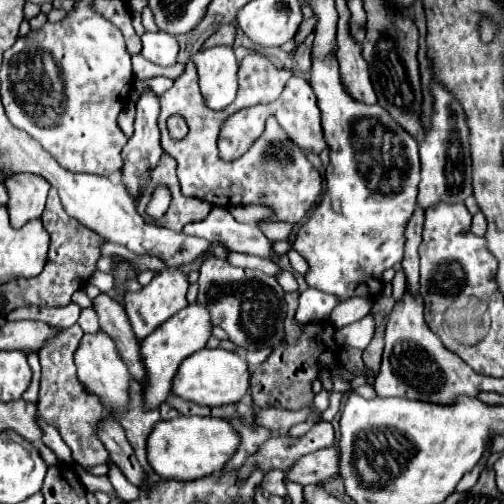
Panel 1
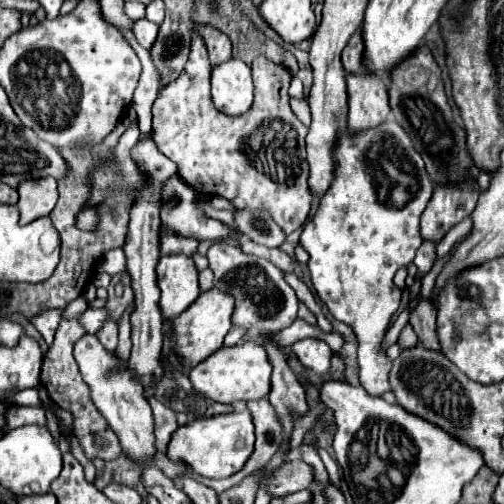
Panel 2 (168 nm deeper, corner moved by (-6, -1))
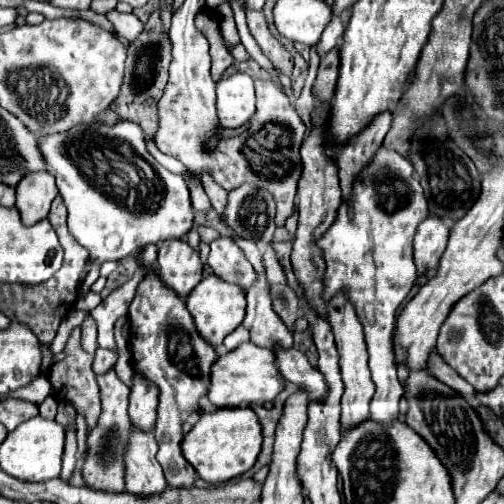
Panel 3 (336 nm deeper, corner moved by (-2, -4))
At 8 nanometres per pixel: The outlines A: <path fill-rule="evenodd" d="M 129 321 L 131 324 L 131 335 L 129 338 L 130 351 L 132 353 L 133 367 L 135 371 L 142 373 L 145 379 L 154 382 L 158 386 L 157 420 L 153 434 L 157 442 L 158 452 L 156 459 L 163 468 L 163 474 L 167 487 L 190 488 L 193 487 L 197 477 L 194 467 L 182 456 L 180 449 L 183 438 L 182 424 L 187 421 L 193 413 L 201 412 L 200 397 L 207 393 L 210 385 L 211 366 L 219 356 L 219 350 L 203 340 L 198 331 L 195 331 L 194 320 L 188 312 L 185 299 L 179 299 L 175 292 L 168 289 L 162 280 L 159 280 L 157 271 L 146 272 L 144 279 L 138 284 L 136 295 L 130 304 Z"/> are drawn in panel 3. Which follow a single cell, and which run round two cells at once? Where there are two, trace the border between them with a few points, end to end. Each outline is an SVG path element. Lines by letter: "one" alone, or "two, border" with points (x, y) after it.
A: one

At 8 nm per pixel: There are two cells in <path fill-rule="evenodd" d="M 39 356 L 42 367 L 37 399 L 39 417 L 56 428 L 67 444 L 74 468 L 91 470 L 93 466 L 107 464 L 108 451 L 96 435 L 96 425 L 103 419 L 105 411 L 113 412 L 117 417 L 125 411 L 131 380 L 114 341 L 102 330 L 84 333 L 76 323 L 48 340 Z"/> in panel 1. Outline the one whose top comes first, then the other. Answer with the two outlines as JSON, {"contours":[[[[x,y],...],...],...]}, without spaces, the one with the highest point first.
{"contours":[[[[78,324],[63,329],[59,336],[48,340],[39,352],[41,364],[40,390],[37,399],[37,410],[42,421],[51,424],[60,434],[71,451],[74,468],[91,470],[93,466],[107,464],[109,455],[99,437],[96,425],[103,419],[106,409],[100,397],[91,394],[80,383],[74,354],[80,344],[84,332]]],[[[100,330],[94,333],[84,333],[78,349],[74,354],[74,362],[77,366],[77,375],[80,383],[88,392],[99,396],[101,403],[108,412],[113,412],[117,417],[125,411],[129,402],[129,381],[131,374],[124,365],[112,338],[106,332]]]]}

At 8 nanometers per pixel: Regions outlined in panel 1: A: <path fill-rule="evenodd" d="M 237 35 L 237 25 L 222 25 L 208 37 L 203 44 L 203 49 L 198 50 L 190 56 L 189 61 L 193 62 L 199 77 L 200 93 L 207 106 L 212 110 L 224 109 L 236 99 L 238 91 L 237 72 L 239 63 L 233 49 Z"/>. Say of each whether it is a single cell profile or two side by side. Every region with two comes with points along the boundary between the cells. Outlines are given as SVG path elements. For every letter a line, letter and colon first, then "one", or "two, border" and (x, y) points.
A: two, border (232, 47), (219, 44), (203, 48)

